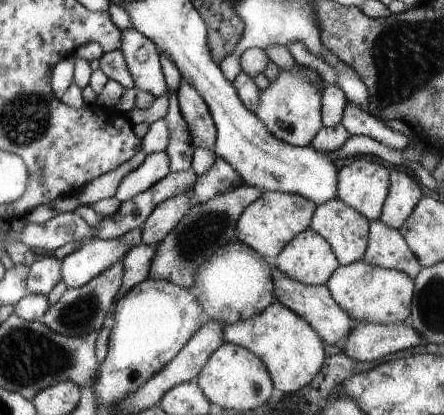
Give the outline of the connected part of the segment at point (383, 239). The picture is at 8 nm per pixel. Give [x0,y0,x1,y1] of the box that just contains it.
[363,221,421,279]

